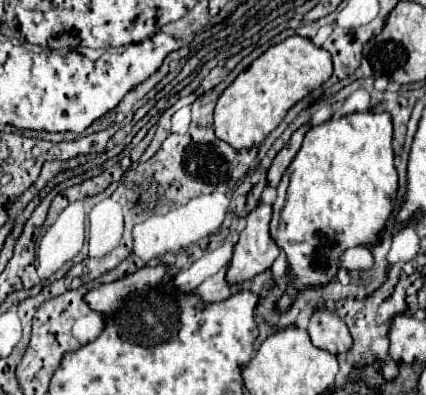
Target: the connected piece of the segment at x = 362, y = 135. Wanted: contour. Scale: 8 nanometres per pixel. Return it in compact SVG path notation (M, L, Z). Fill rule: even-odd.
M361 111L351 115L333 117L305 133L303 145L277 185L277 199L273 203L271 237L285 251L289 271L293 273L291 287L279 301L279 309L291 305L293 295L299 289L325 285L337 275L335 263L339 255L355 245L369 245L377 241L377 235L385 219L393 211L393 199L397 193L397 171L393 167L393 119L387 111L373 113Z

